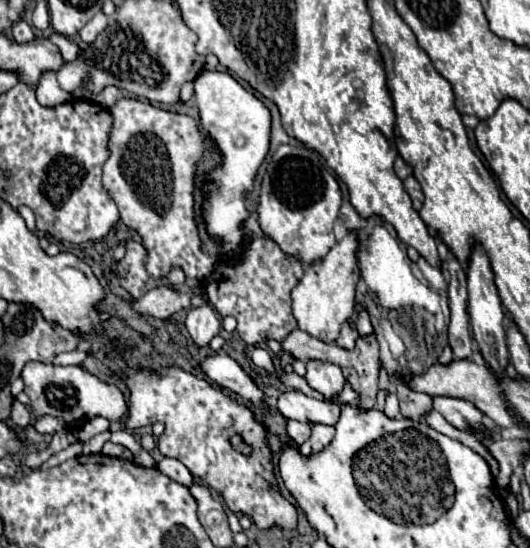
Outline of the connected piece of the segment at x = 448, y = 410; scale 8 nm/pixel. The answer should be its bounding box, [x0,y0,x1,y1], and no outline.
[434,397,488,429]

